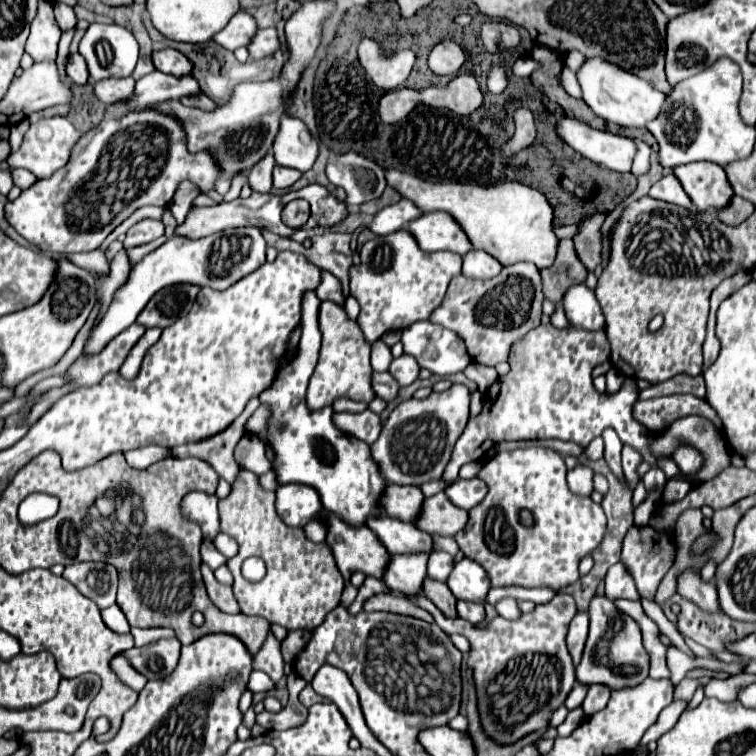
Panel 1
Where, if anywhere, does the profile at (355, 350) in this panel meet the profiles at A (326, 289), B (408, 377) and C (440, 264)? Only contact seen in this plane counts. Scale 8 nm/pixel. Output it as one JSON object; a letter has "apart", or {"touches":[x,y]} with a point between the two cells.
{"A":{"touches":[332,302]},"B":"apart","C":{"touches":[362,333]}}

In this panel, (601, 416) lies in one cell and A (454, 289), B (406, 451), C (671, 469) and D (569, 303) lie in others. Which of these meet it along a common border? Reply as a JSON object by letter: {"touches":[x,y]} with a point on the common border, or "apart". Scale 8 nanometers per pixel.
{"A":{"touches":[518,339]},"B":{"touches":[453,448]},"C":{"touches":[661,470]},"D":{"touches":[585,328]}}

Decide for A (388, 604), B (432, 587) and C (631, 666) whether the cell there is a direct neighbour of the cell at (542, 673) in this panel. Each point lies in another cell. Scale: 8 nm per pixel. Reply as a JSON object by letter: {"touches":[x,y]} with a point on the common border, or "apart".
{"A":{"touches":[420,607]},"B":{"touches":[438,607]},"C":{"touches":[575,673]}}

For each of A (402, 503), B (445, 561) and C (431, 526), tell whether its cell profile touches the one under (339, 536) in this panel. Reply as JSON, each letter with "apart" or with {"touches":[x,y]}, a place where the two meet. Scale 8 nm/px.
{"A":"apart","B":"apart","C":"apart"}

